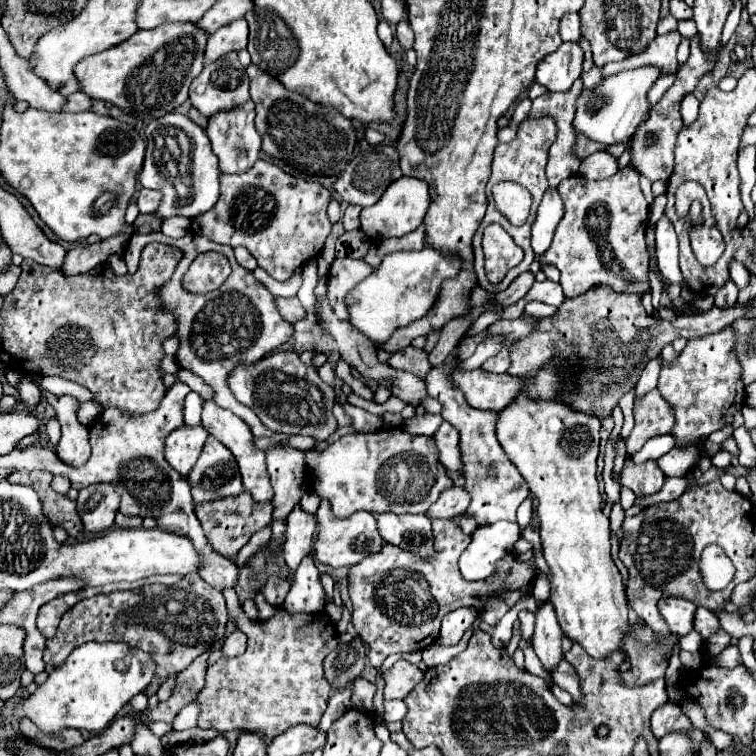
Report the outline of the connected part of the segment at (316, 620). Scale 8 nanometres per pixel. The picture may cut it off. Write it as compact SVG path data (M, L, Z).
M235 589L223 590L227 611L231 621L237 625L239 631L247 635L247 651L241 657L221 657L217 663L207 667L205 687L197 695L197 701L201 705L199 715L199 727L201 729L215 729L219 733L227 733L231 729L239 731L253 731L261 733L267 739L273 739L287 731L293 725L305 723L305 725L317 725L323 711L327 709L329 699L329 681L323 675L323 659L337 647L337 629L335 623L329 619L327 613L287 613L283 605L275 607L275 615L271 619L252 621L241 609L238 595Z

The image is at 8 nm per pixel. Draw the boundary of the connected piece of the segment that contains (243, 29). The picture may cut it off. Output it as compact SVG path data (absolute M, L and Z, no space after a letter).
M245 19L217 29L207 41L205 63L213 63L231 51L245 49L247 47L247 33L249 33L249 29L247 29Z

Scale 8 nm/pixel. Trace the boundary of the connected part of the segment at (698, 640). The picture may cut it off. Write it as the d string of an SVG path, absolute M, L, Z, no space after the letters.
M691 631L689 635L685 635L683 639L681 639L681 649L683 651L687 651L687 647L689 649L699 649L703 645L703 637L697 633L697 631Z

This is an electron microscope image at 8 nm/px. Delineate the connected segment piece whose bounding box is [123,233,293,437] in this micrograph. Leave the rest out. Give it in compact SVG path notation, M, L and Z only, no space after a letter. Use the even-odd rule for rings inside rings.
M135 233L135 235L131 235L127 251L123 255L129 273L137 271L141 249L151 241L169 243L169 245L175 245L183 251L183 259L179 263L179 279L175 279L175 285L165 285L159 291L159 297L161 297L165 311L173 313L177 323L179 323L177 333L175 333L179 337L179 351L177 351L175 359L179 361L179 365L183 369L189 369L191 373L201 377L213 389L213 393L215 393L213 401L219 407L233 411L237 417L241 417L245 423L249 423L255 437L271 437L273 431L269 431L261 423L261 419L255 415L255 411L241 405L235 399L235 395L229 389L229 375L235 367L257 363L267 353L271 353L271 351L279 349L283 343L287 343L293 335L293 325L279 315L279 311L273 303L273 295L267 291L267 287L261 281L255 279L253 271L241 267L235 261L233 247L219 245L219 243L215 243L209 237L199 235L199 233L191 233L187 237L181 237L181 239L169 239L163 233L151 233L151 235L137 235ZM205 251L223 253L229 259L233 271L221 289L217 289L213 293L205 293L205 295L191 295L181 287L181 275L187 271L189 263L199 253L205 253Z

